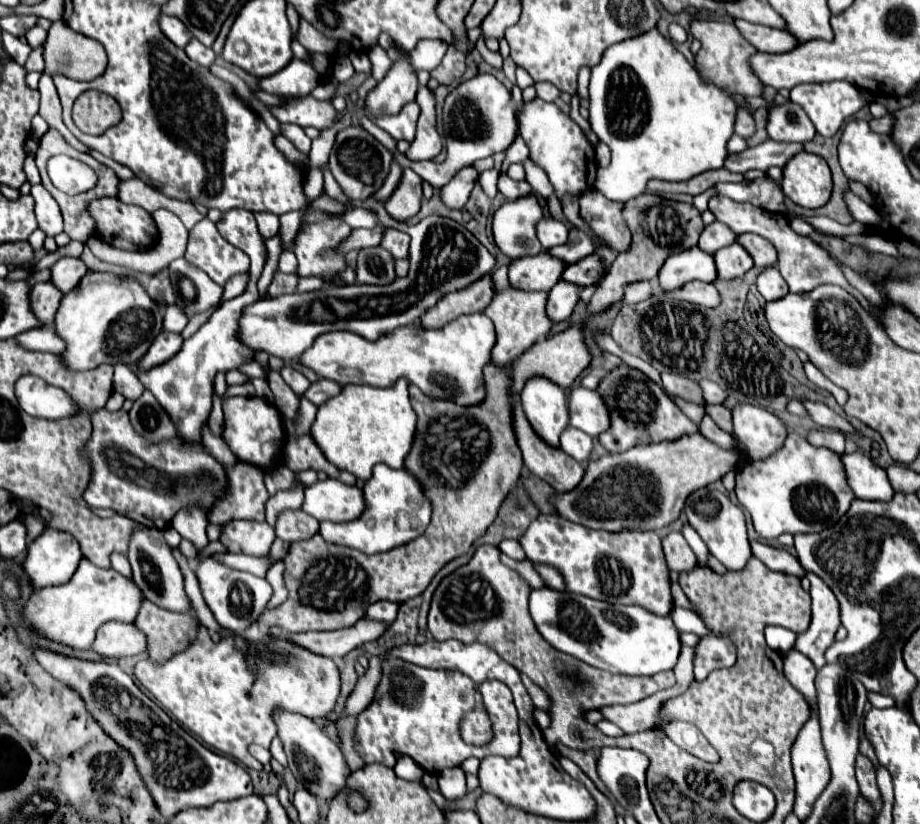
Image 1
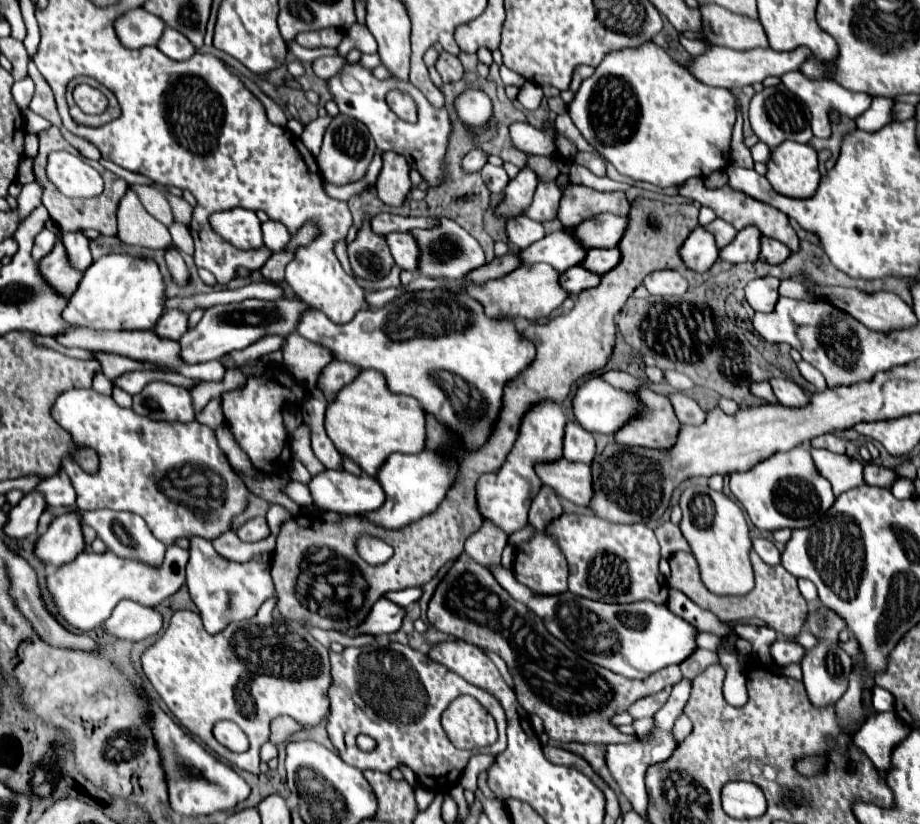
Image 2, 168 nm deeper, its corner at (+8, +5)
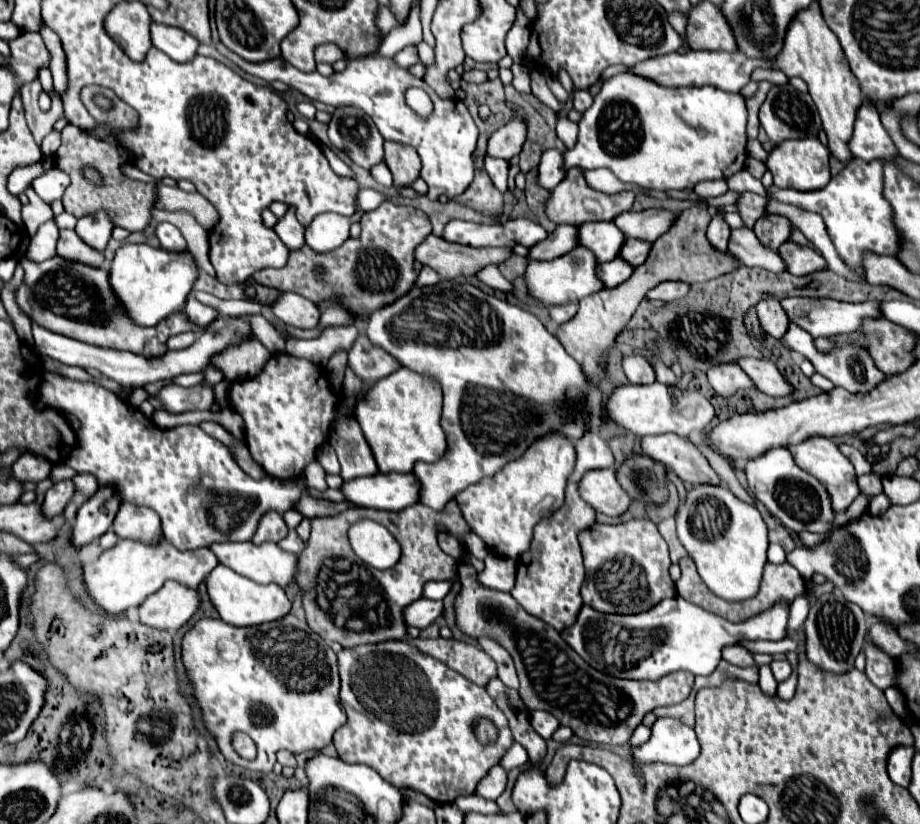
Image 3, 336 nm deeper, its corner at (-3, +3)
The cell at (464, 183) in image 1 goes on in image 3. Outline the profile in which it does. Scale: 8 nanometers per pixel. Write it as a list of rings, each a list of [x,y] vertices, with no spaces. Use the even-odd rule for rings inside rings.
[[[512,119],[504,127],[500,127],[488,141],[488,155],[510,161],[520,153],[522,143],[526,139],[526,125],[520,119]]]

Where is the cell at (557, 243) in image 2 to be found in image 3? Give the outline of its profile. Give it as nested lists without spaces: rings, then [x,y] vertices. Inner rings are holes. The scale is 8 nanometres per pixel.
[[[584,223],[578,227],[578,245],[590,247],[598,263],[606,263],[620,253],[624,233],[614,223]]]

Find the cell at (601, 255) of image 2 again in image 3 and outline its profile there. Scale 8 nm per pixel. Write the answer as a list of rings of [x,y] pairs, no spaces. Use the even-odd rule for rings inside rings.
[[[626,239],[618,257],[626,259],[626,263],[630,263],[632,267],[638,267],[646,261],[648,253],[650,253],[650,243],[638,241],[638,239]]]

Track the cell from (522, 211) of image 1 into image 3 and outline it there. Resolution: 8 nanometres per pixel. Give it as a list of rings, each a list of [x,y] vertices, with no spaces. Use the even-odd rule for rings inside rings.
[[[556,149],[546,151],[538,165],[538,185],[546,191],[552,191],[564,179],[564,175],[566,173],[562,165],[562,153]]]

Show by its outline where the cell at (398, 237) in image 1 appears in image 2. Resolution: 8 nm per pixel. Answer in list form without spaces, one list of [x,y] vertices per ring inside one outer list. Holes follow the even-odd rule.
[[[389,233],[387,243],[395,263],[413,275],[419,273],[419,255],[421,249],[413,237],[413,233]]]

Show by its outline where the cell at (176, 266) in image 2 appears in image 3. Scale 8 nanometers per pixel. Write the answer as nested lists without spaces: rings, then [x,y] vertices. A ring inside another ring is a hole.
[[[160,223],[158,229],[156,229],[156,237],[160,239],[162,247],[166,251],[176,251],[176,253],[184,253],[188,247],[186,247],[186,241],[182,237],[182,233],[170,225],[170,223]]]

